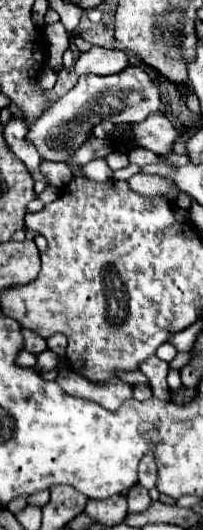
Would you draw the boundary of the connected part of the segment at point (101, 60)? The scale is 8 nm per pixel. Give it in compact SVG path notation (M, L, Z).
M94 46L88 52L82 52L78 62L74 64L74 70L78 76L84 74L98 74L98 76L110 76L110 74L118 74L120 70L128 68L130 60L126 56L126 52L118 50L118 48L98 48Z

